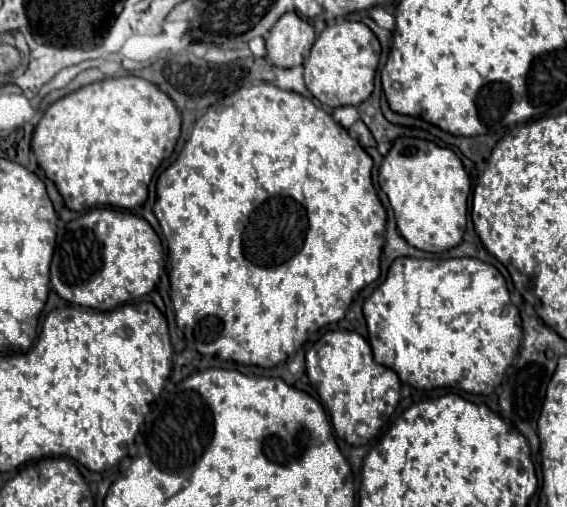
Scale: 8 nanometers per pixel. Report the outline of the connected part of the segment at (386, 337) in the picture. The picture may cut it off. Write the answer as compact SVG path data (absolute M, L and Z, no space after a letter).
M396 258L388 270L386 280L374 290L374 294L364 302L364 318L368 326L368 340L374 352L374 360L398 374L398 378L418 390L430 390L430 388L460 388L464 392L474 394L490 394L500 380L504 378L506 368L512 364L514 356L518 354L520 342L522 342L522 324L520 324L520 312L510 302L510 294L506 288L506 282L502 274L490 266L484 264L478 258L448 258L448 260L418 260L418 258Z

